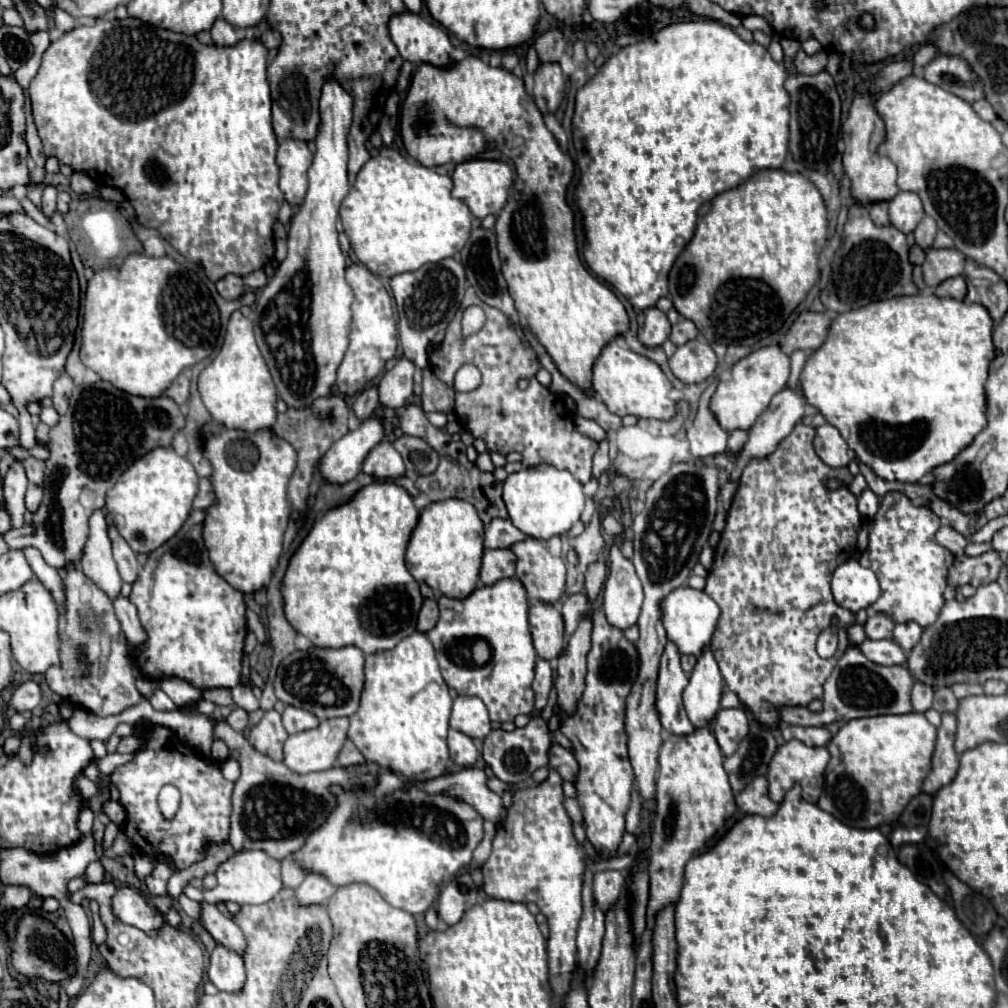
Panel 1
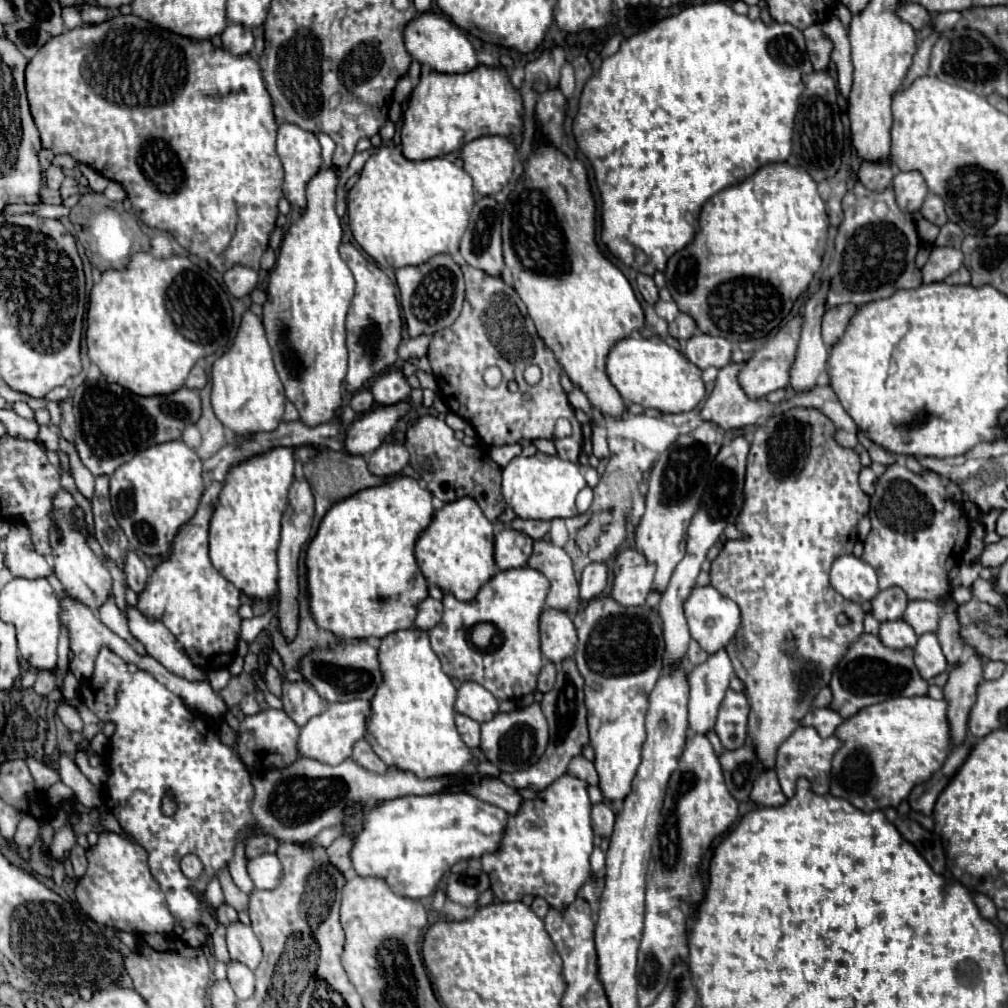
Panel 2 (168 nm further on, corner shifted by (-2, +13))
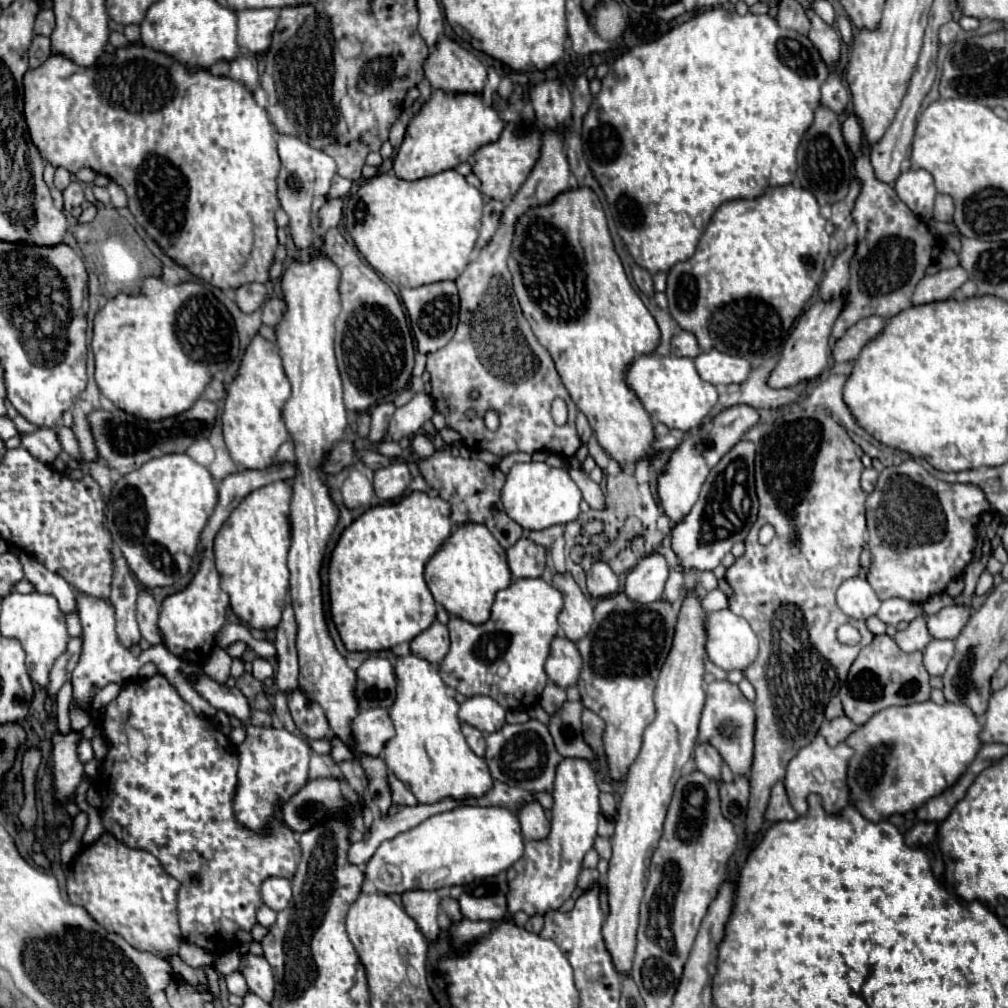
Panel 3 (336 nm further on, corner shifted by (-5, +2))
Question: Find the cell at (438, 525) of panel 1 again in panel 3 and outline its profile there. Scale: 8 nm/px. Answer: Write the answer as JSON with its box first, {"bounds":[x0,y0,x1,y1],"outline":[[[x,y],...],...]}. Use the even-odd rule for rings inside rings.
{"bounds":[426,524,512,624],"outline":[[[464,524],[462,528],[456,528],[444,546],[428,560],[426,584],[434,600],[442,604],[448,614],[470,624],[484,624],[490,618],[496,594],[512,584],[506,550],[490,532],[486,532],[486,526]]]}

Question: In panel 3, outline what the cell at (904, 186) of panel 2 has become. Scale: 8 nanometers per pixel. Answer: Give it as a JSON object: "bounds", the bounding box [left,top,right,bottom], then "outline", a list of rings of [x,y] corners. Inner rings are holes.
{"bounds":[894,170,936,220],"outline":[[[906,170],[898,176],[894,190],[898,194],[898,198],[922,220],[930,220],[932,218],[932,206],[934,206],[934,198],[936,198],[936,188],[934,188],[934,180],[932,174],[926,170]]]}

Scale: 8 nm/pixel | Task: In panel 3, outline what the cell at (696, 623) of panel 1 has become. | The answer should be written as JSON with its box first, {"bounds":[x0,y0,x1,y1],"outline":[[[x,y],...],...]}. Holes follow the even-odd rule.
{"bounds":[706,610,758,672],"outline":[[[730,610],[708,614],[706,654],[722,670],[744,672],[758,656],[758,638],[750,624]]]}

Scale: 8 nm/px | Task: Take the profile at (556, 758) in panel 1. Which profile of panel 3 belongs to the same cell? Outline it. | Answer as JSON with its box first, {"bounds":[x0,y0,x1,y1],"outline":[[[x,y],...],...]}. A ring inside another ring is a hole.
{"bounds":[600,794,616,818],"outline":[[[600,794],[600,806],[604,814],[616,818],[616,800],[612,794]]]}

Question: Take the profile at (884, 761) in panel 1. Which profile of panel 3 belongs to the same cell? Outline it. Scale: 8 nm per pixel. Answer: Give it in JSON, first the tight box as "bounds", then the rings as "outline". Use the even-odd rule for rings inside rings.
{"bounds":[846,700,982,822],"outline":[[[928,700],[922,704],[884,708],[882,712],[878,712],[878,716],[872,716],[866,724],[858,726],[858,730],[854,730],[846,740],[846,744],[854,748],[854,756],[848,766],[848,786],[856,808],[862,812],[862,816],[874,822],[888,820],[892,814],[918,810],[926,800],[954,786],[966,772],[966,768],[982,748],[982,742],[978,738],[980,730],[980,720],[966,704],[934,704],[932,700]]]}

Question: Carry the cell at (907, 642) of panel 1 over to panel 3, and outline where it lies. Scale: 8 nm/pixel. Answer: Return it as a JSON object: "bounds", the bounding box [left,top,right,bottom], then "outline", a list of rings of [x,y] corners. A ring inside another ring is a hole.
{"bounds":[928,604,972,640],"outline":[[[950,604],[950,606],[942,608],[940,612],[928,616],[930,634],[934,638],[954,640],[962,632],[962,628],[968,624],[970,616],[972,616],[970,604]]]}

